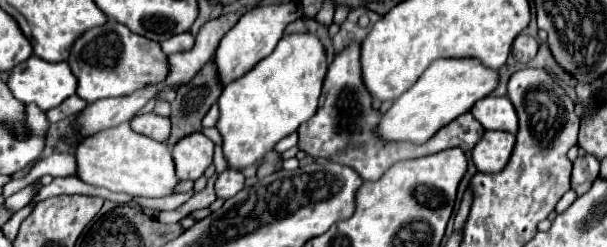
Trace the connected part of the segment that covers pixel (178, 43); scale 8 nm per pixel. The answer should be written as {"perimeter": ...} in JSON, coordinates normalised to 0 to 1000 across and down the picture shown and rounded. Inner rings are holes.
{"perimeter":[[[297,134],[290,150],[280,150],[277,166],[267,166],[267,198],[273,223],[287,223],[287,215],[300,215],[316,198],[316,182],[323,174],[323,150],[316,134]]]}

